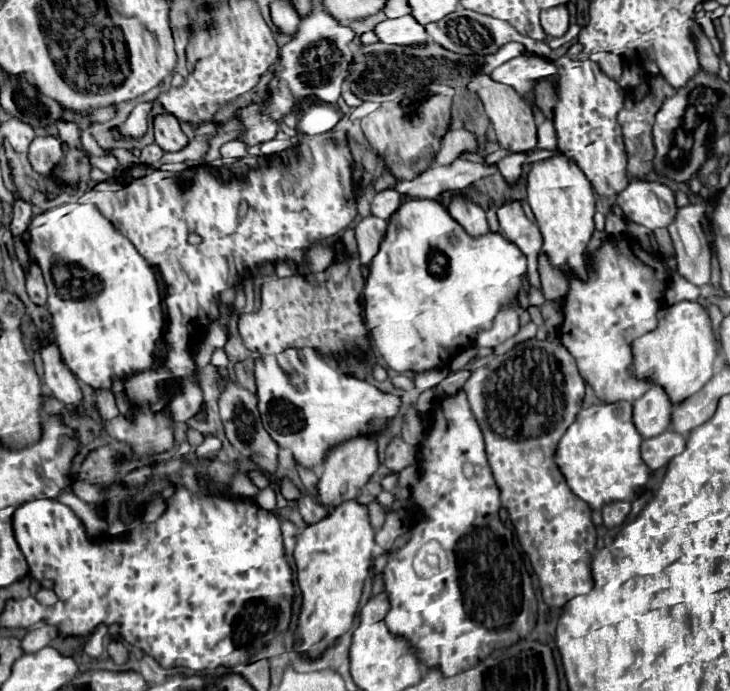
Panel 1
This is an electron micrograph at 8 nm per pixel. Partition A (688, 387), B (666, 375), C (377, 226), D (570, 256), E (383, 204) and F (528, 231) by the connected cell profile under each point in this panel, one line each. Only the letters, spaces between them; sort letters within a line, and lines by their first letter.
A B
C
D
E
F

